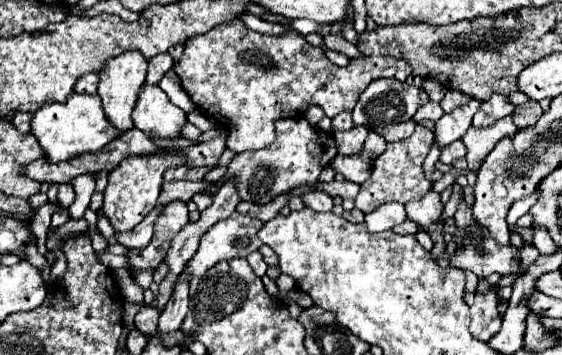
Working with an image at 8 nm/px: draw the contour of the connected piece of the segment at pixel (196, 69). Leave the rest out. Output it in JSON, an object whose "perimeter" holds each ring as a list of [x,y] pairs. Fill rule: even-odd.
{"perimeter":[[[240,19],[186,41],[174,71],[196,107],[230,131],[228,149],[234,153],[270,145],[276,119],[298,119],[310,105],[318,105],[328,117],[336,117],[340,111],[352,111],[360,93],[372,81],[382,77],[406,81],[412,73],[406,61],[394,57],[360,55],[350,59],[346,67],[338,67],[330,63],[322,47],[312,47],[298,31],[276,37],[262,35],[248,29]]]}

